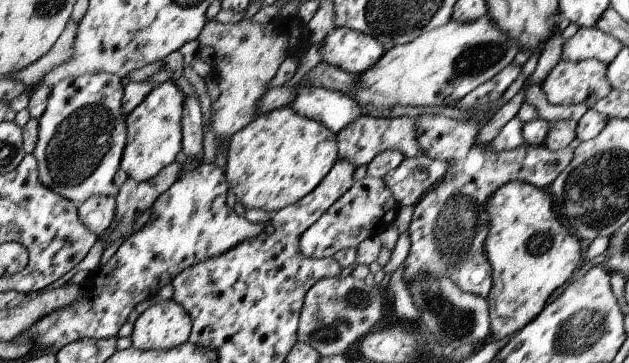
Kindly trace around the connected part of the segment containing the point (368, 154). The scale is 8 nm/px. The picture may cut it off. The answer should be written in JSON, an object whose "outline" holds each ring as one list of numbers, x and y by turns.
{"outline":[[362,115,358,119,354,119,348,127,344,127,338,137,338,160,348,159,348,163,352,163,358,168,362,165,368,166,368,163,386,149,398,149,400,153,404,153,405,157,420,157,420,145,416,137,416,117,371,117]]}

